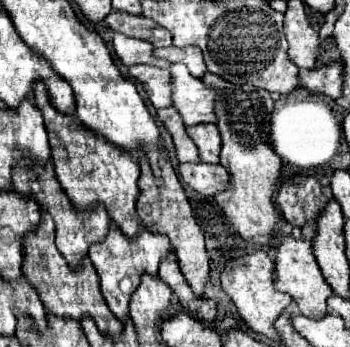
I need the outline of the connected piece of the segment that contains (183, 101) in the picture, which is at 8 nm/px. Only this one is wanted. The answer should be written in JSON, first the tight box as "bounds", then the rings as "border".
{"bounds":[172,64,216,126],"border":[[[172,64],[172,92],[174,92],[174,108],[184,118],[186,126],[216,122],[214,114],[214,90],[206,88],[202,80],[194,78],[186,66]]]}

